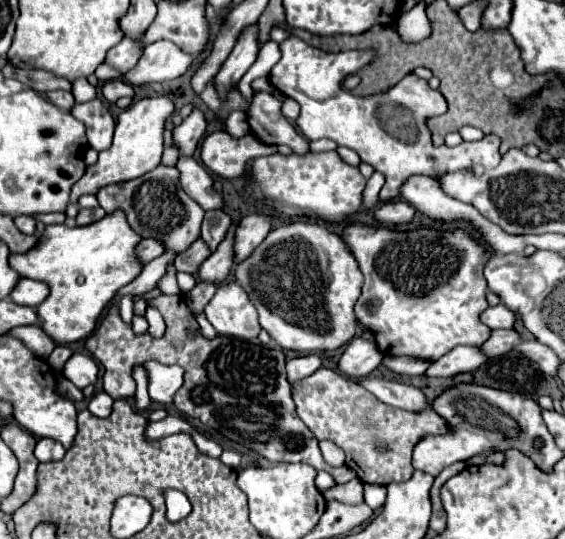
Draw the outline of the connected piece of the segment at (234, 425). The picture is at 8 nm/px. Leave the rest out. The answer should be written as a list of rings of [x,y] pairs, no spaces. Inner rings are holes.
[[[160,296],[154,300],[154,306],[162,312],[166,322],[162,338],[152,338],[148,332],[134,334],[132,326],[120,318],[118,304],[112,304],[90,338],[84,340],[86,350],[104,366],[104,390],[114,400],[132,398],[135,394],[134,364],[148,360],[156,360],[160,364],[180,364],[186,370],[186,378],[182,390],[174,396],[174,406],[182,414],[198,418],[206,426],[216,426],[226,438],[248,446],[270,462],[304,462],[316,470],[330,472],[338,484],[358,476],[350,466],[334,468],[324,462],[318,440],[296,414],[292,388],[286,380],[286,360],[282,350],[272,350],[256,342],[244,342],[228,336],[216,336],[212,340],[204,338],[184,298]]]

